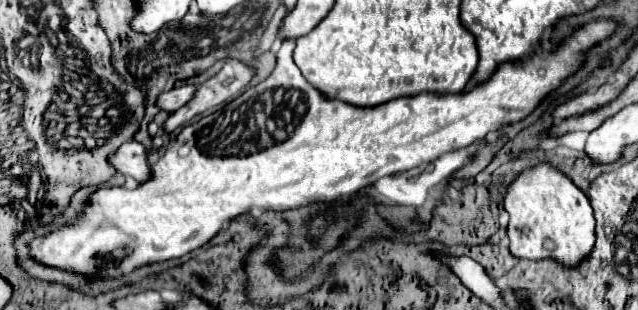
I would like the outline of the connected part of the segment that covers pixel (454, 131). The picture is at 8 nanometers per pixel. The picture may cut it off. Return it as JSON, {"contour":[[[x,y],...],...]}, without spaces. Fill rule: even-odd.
{"contour":[[[596,20],[596,22],[590,22],[586,24],[584,28],[578,28],[576,34],[572,34],[568,38],[568,42],[556,50],[550,50],[550,48],[540,48],[536,54],[532,54],[528,60],[522,60],[520,64],[514,62],[506,62],[502,64],[494,76],[476,86],[472,92],[466,92],[466,94],[432,94],[432,92],[422,92],[418,96],[412,96],[412,98],[398,98],[398,100],[392,100],[392,102],[386,102],[382,106],[376,106],[376,108],[356,108],[356,106],[350,106],[350,104],[344,104],[340,100],[328,100],[324,98],[316,88],[312,88],[304,76],[300,74],[300,70],[296,68],[294,60],[292,60],[292,50],[294,50],[294,40],[286,40],[282,42],[278,54],[276,54],[276,68],[274,72],[264,78],[262,82],[258,82],[256,86],[248,88],[244,94],[240,94],[238,98],[234,98],[232,102],[228,102],[224,108],[200,118],[198,122],[192,122],[188,126],[182,128],[182,132],[176,136],[176,142],[172,146],[168,146],[162,154],[162,158],[150,166],[150,178],[142,184],[138,184],[136,188],[126,188],[126,186],[112,186],[112,188],[98,188],[96,192],[92,192],[80,214],[60,226],[58,230],[42,236],[42,238],[34,238],[30,242],[30,258],[34,258],[38,264],[44,264],[44,266],[52,266],[52,268],[58,268],[58,270],[64,270],[64,272],[74,272],[74,274],[82,274],[86,278],[102,278],[102,280],[112,280],[112,278],[122,278],[130,272],[134,272],[136,268],[140,266],[146,266],[146,264],[154,264],[154,262],[164,262],[164,260],[174,260],[174,258],[182,258],[184,254],[208,244],[230,220],[242,216],[242,214],[248,214],[250,208],[262,208],[262,210],[274,210],[274,212],[282,212],[282,210],[294,210],[294,208],[302,208],[302,206],[310,206],[310,204],[324,204],[324,202],[334,202],[338,198],[348,198],[352,194],[356,194],[360,188],[368,186],[368,184],[374,184],[378,178],[382,176],[390,176],[390,174],[396,174],[396,172],[404,172],[404,170],[410,170],[410,168],[416,168],[420,164],[426,164],[426,162],[434,162],[436,158],[440,158],[442,154],[446,152],[452,152],[452,150],[458,150],[458,148],[464,148],[468,146],[470,142],[478,140],[478,138],[484,138],[486,132],[496,132],[500,130],[502,126],[506,124],[512,124],[512,122],[518,122],[522,118],[526,118],[540,102],[542,98],[558,88],[564,78],[568,78],[572,72],[576,72],[582,62],[584,62],[584,52],[588,48],[592,48],[596,42],[604,40],[606,36],[610,36],[614,32],[616,24],[614,20]]]}

